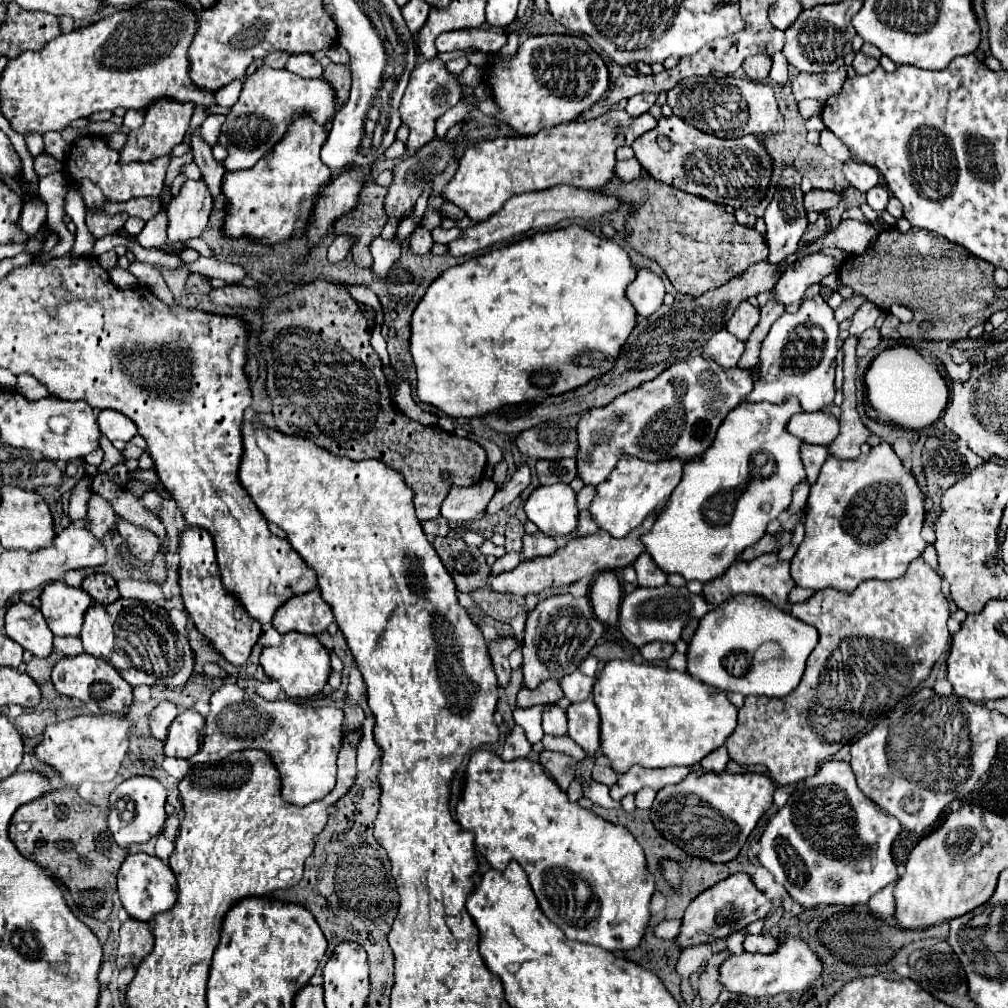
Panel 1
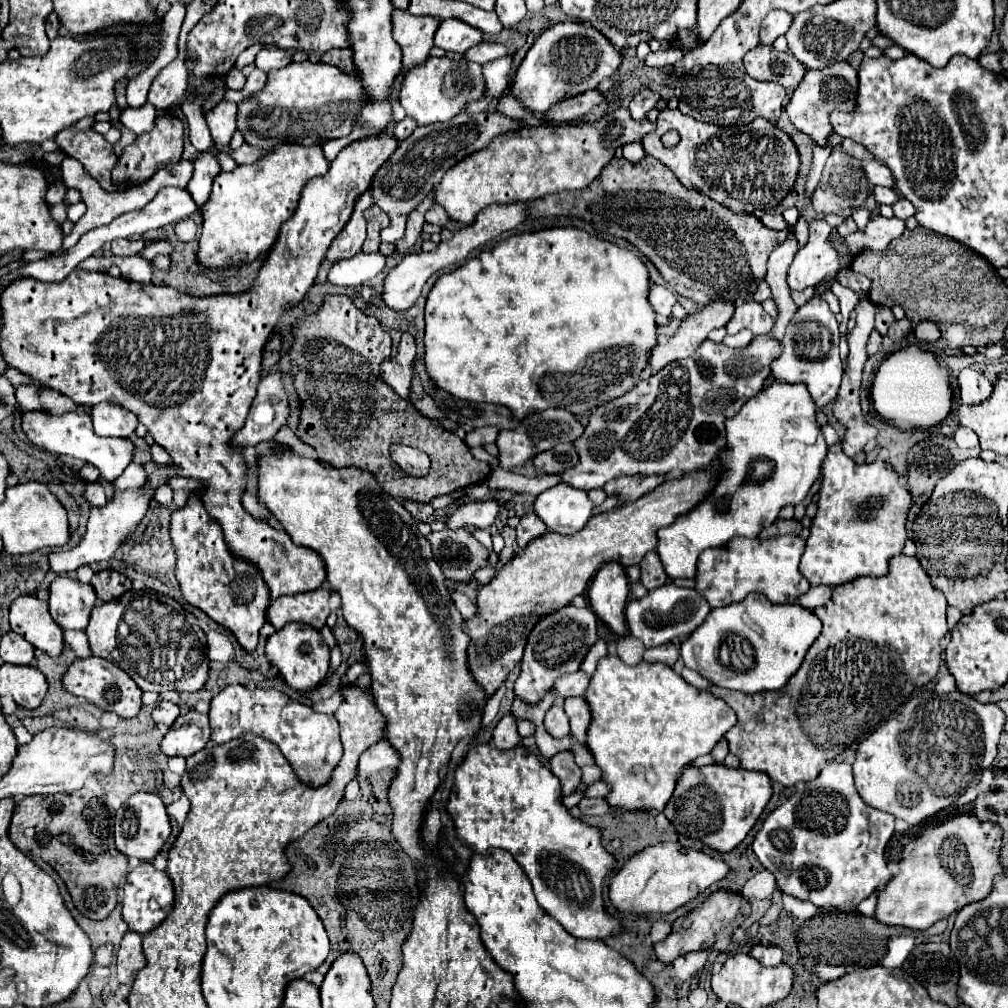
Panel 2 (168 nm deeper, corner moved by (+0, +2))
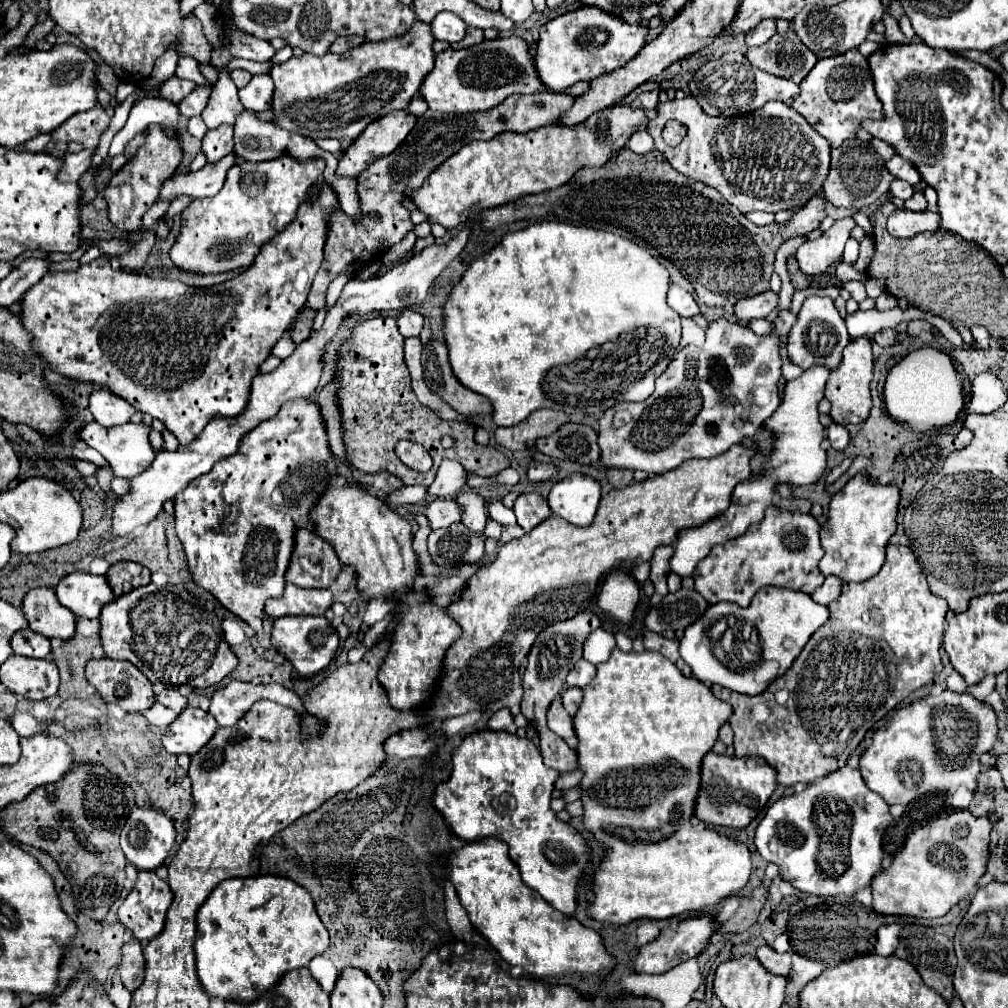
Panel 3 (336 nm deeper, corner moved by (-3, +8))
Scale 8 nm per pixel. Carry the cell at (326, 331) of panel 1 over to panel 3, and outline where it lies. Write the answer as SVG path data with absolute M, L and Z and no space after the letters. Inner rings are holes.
M375 317L363 321L353 329L351 341L341 347L341 359L337 361L335 375L341 379L339 405L343 417L343 441L347 445L347 459L353 467L365 473L389 471L397 475L405 485L431 485L435 481L441 459L455 459L467 471L481 477L495 477L511 465L511 459L503 455L497 447L479 445L475 441L475 425L467 421L443 421L433 409L421 405L411 389L411 379L407 365L403 361L403 341L395 319ZM443 435L453 435L457 445L443 449L439 439ZM399 439L409 439L423 445L433 457L433 469L429 473L417 473L407 469L405 463L395 455L395 445Z

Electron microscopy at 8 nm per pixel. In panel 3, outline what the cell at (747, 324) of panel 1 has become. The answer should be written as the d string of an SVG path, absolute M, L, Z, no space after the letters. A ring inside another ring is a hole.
M765 291L765 293L759 293L759 295L755 295L755 297L741 299L741 301L735 305L735 317L737 317L741 323L747 323L747 321L751 321L751 319L763 319L763 317L767 317L777 305L779 305L779 295L773 293L773 291Z

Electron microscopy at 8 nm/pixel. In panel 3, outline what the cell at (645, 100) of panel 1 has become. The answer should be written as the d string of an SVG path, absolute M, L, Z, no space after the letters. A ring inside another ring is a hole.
M647 91L647 93L641 93L633 99L631 107L641 107L641 109L655 109L657 107L657 101L659 101L659 91Z

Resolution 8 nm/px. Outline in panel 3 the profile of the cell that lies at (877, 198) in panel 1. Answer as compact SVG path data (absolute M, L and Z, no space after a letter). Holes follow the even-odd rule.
M895 179L891 183L891 195L899 197L899 199L909 199L915 193L915 189L909 183L903 183L901 179Z

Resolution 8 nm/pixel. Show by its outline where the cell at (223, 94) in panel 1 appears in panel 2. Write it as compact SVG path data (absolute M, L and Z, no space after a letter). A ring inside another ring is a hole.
M256 43L250 46L248 49L243 51L237 58L235 67L241 69L246 65L249 65L251 62L254 62L255 56L263 48L264 44Z

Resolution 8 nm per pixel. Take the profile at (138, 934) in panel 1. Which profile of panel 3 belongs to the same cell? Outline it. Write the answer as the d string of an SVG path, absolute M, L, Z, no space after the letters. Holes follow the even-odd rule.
M131 939L131 943L127 943L123 947L123 961L119 967L121 973L121 981L123 985L133 993L141 983L143 983L143 973L145 973L145 959L143 959L143 949L141 943Z

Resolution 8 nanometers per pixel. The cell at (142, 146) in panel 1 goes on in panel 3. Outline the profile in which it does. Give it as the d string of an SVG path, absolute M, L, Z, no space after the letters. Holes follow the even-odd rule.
M149 125L147 139L141 145L139 153L121 171L117 171L111 177L109 185L103 191L103 197L109 203L109 221L115 227L125 229L127 233L139 231L143 215L159 197L159 187L163 187L163 183L167 179L171 179L171 175L175 175L179 165L181 165L181 143L179 143L179 139L169 139L167 133L159 125Z

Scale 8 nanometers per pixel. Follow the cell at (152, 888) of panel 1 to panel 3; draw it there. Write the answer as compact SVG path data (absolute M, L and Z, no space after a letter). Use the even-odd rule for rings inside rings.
M141 871L133 891L119 907L119 921L139 941L155 939L165 927L165 913L173 903L169 883L153 871Z

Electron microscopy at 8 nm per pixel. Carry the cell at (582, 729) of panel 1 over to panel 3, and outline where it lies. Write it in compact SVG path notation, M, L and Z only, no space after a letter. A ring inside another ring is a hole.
M571 687L571 689L565 689L565 691L563 691L563 695L561 695L563 707L565 707L565 711L567 711L571 717L577 713L577 707L579 707L579 703L581 703L581 697L583 697L583 693L581 693L579 687Z

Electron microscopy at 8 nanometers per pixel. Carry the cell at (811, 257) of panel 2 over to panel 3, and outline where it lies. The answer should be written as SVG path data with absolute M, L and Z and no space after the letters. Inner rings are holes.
M839 219L827 231L823 231L815 239L807 239L797 249L797 263L805 275L819 275L827 271L833 263L837 263L843 255L843 247L851 237L851 229L855 227L855 219Z

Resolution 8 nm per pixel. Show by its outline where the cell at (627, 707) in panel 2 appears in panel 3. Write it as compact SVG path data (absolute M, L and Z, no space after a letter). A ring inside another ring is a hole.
M613 649L609 661L597 665L597 675L583 687L583 701L573 717L579 739L575 747L577 765L583 771L579 783L583 825L609 851L599 867L593 869L593 901L587 907L591 919L625 925L635 919L669 919L681 913L707 911L747 885L753 869L749 847L717 831L695 831L689 823L693 819L695 795L699 793L703 755L711 751L719 727L731 713L729 703L717 699L695 677L685 677L675 663L657 651L623 653Z

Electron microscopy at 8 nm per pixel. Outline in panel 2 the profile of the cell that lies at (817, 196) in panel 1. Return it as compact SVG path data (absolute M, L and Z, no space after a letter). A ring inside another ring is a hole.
M834 147L822 173L822 185L812 195L812 207L818 213L838 213L862 207L868 189L860 161L842 153L840 147Z

